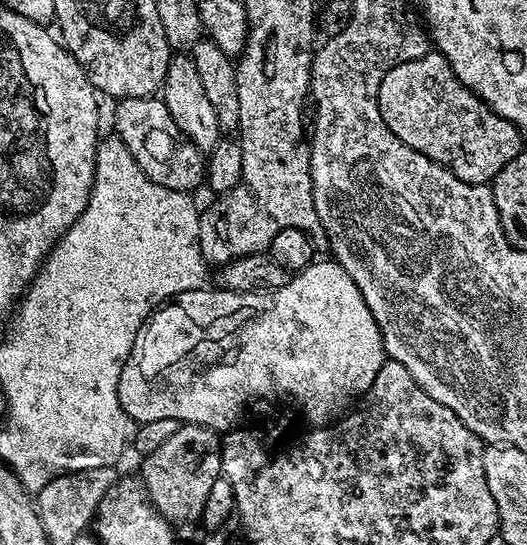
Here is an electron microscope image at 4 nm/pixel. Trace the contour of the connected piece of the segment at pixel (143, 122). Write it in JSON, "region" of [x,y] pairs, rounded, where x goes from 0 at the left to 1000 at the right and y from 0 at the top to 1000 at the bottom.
{"region":[[[307,180],[230,182],[216,193],[224,253],[283,327],[323,350],[349,354],[368,352],[368,343],[387,334],[387,286],[370,279],[372,257],[338,235]]]}

